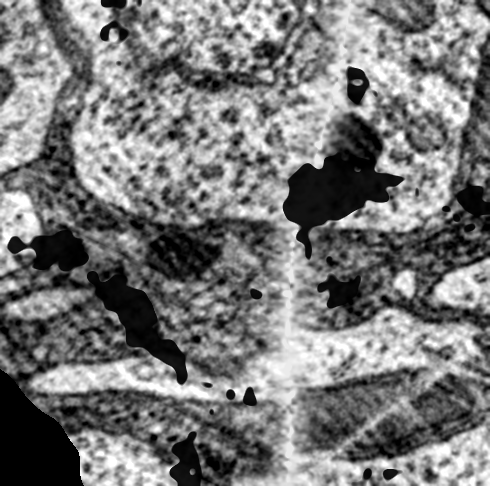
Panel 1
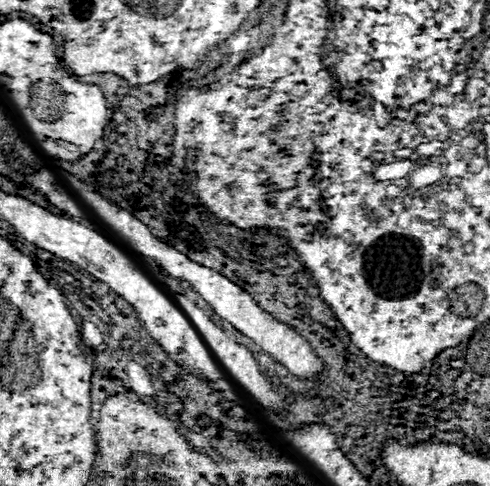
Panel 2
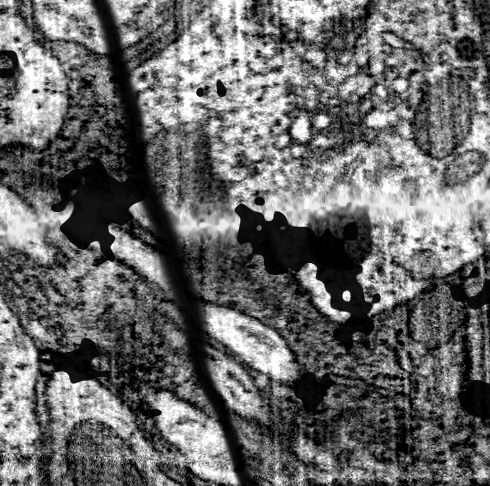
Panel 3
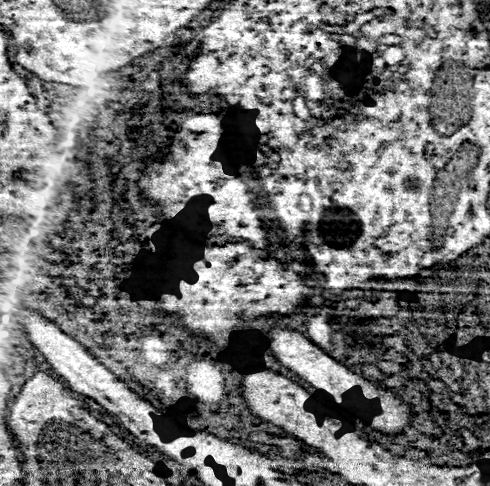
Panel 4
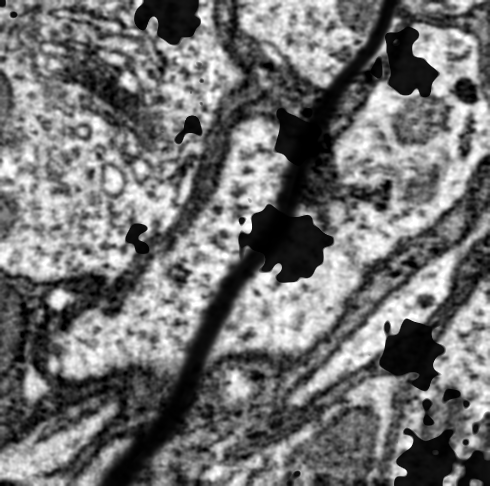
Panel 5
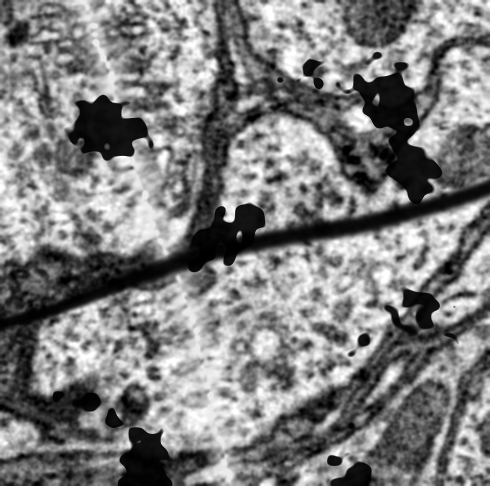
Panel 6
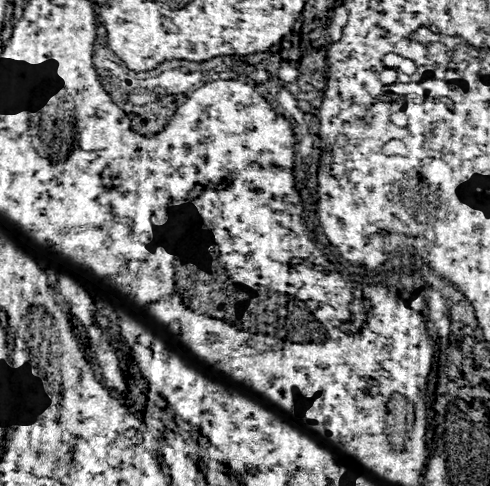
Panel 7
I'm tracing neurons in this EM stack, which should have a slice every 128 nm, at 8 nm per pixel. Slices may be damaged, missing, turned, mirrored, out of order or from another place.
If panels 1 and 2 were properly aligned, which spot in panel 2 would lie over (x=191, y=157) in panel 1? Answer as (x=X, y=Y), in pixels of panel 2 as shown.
(x=264, y=166)

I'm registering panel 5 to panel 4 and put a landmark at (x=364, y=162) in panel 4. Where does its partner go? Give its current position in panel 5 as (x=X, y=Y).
(x=91, y=179)

